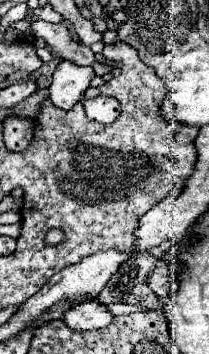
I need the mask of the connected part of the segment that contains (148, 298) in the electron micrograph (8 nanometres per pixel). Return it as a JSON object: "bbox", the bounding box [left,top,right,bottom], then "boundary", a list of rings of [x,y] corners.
{"bbox":[99,252,159,308],"boundary":[[[135,252],[121,268],[111,276],[99,300],[103,304],[115,302],[129,302],[143,308],[155,308],[159,298],[151,292],[147,278],[157,268],[157,258],[149,252]]]}

